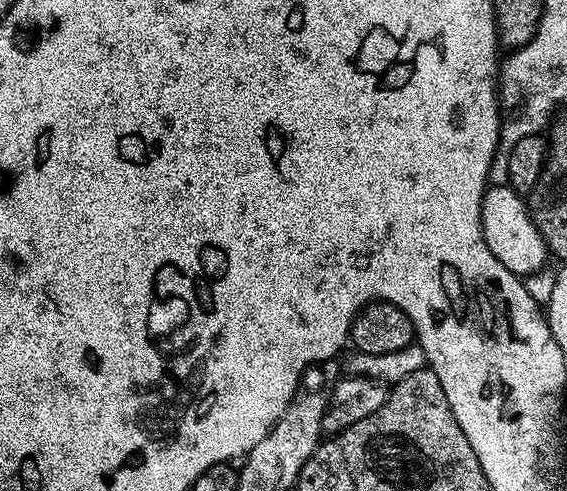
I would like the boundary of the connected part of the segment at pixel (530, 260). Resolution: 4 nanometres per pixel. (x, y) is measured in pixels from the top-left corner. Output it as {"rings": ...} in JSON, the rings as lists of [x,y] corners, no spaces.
{"rings":[[[498,182],[495,186],[487,187],[482,199],[482,229],[484,242],[488,242],[488,250],[498,261],[519,278],[525,278],[533,272],[541,272],[547,267],[546,256],[548,249],[546,239],[538,229],[527,201],[510,187],[509,183]]]}

